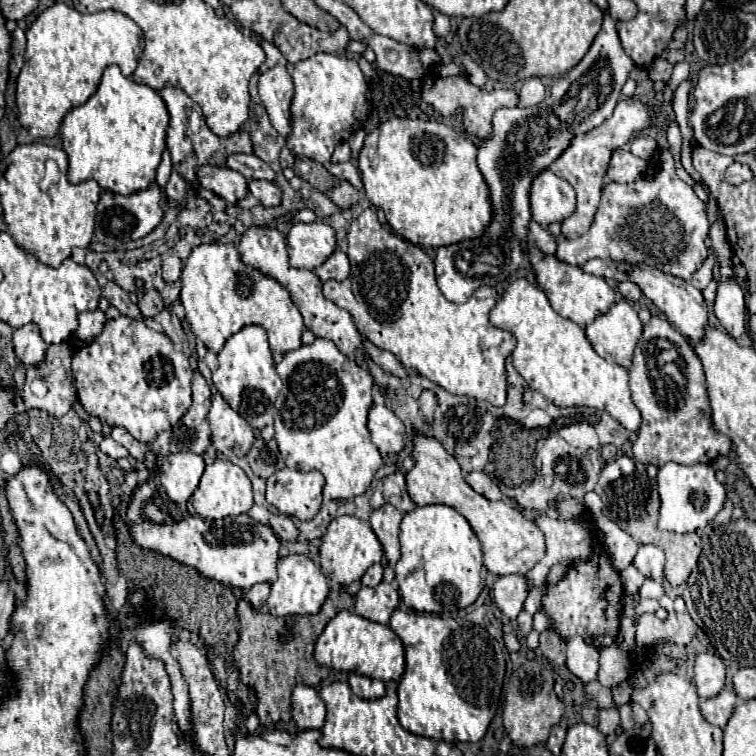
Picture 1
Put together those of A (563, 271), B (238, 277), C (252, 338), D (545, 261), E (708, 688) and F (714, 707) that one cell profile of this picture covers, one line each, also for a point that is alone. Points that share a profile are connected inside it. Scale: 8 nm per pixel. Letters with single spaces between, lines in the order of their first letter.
A D
B
C
E
F

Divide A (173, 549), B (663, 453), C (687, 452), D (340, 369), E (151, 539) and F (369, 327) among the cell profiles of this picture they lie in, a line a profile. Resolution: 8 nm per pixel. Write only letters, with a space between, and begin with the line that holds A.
A E
B C
D
F

